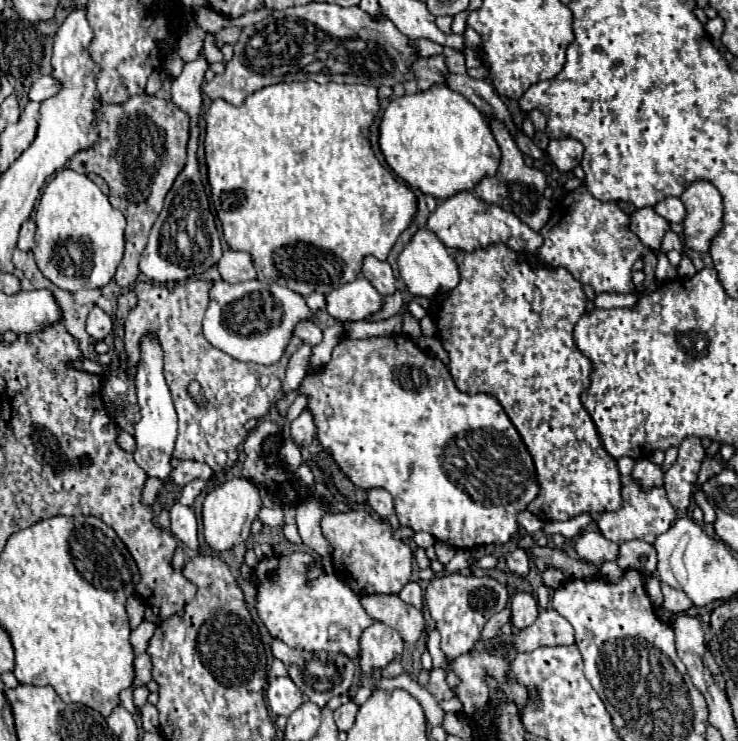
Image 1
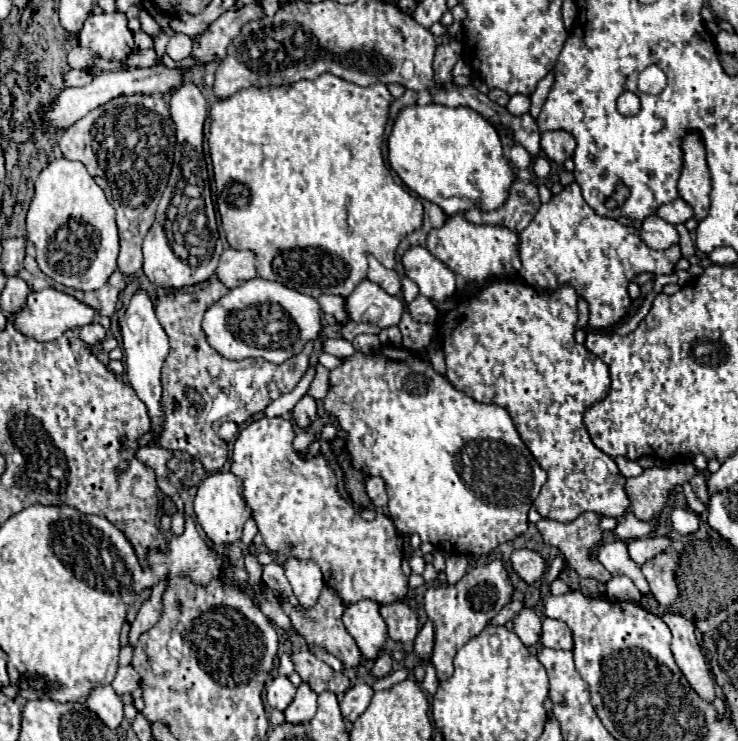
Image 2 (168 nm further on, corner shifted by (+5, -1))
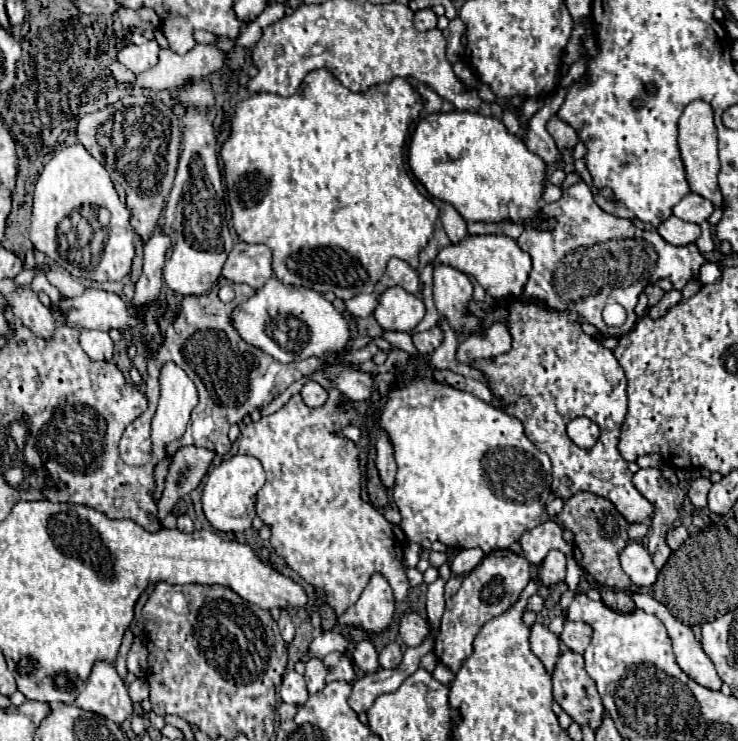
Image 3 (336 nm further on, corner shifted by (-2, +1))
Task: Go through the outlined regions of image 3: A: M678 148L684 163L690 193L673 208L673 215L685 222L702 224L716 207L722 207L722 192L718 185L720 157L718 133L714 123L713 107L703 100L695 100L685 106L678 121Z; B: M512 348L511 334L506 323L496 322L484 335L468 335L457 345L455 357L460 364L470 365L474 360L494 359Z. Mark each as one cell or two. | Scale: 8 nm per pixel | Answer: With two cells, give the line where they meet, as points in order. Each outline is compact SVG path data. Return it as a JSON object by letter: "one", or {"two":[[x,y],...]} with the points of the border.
{"A":{"two":[[691,192],[696,192],[706,197],[715,207]]},"B":"one"}

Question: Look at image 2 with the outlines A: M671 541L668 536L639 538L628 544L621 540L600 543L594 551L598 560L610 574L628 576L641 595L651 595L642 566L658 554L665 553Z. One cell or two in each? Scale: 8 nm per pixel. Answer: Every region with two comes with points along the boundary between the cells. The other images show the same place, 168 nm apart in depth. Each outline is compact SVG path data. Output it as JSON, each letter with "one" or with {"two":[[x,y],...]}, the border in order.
{"A":{"two":[[627,544],[626,548],[629,558],[640,569]]}}

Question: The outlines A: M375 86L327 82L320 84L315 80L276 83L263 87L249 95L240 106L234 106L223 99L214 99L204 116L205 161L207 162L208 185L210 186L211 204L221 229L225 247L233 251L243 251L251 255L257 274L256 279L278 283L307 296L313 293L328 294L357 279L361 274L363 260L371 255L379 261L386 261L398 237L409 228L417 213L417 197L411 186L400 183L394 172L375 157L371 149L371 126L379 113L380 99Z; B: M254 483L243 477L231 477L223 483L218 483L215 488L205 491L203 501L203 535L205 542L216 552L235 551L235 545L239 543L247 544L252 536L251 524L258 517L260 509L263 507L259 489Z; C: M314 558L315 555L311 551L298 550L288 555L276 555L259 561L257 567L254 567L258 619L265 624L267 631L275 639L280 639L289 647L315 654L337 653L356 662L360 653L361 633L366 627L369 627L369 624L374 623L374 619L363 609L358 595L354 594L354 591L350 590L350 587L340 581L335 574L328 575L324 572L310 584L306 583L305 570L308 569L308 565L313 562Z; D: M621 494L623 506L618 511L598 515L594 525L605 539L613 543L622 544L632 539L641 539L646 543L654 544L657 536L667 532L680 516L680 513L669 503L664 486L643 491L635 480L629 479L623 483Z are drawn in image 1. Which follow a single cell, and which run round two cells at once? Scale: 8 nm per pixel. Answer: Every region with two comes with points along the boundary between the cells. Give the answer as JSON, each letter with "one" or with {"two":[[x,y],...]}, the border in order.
{"A":"one","B":"one","C":"one","D":"one"}

